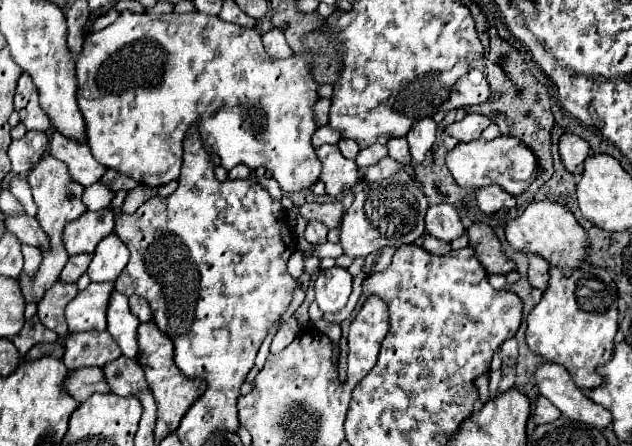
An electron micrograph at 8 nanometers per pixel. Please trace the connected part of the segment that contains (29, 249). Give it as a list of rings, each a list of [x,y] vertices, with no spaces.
[[[24,244],[22,246],[22,254],[24,254],[24,270],[28,274],[32,274],[40,266],[40,250],[34,248],[34,246]]]

